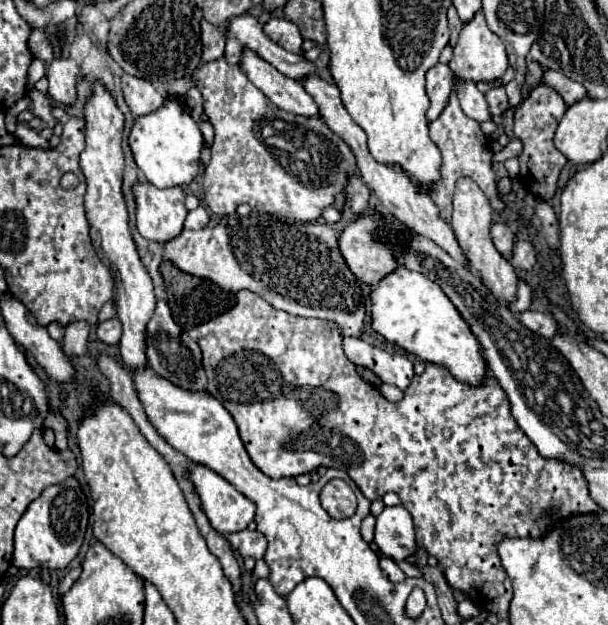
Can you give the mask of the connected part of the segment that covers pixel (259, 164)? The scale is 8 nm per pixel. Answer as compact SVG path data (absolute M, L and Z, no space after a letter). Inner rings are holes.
M217 58L203 64L193 78L205 100L205 114L215 128L211 160L203 174L205 202L213 214L227 216L239 204L249 204L255 212L273 214L289 224L315 222L357 174L355 154L341 136L329 130L319 116L313 116L311 128L311 118L277 108L241 74L239 66ZM307 154L313 164L295 164Z

